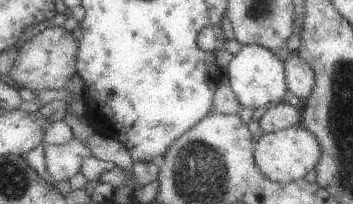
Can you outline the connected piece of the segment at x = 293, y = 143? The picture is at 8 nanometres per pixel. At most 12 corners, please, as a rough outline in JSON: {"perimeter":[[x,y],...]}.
{"perimeter":[[299,125],[262,134],[253,163],[268,181],[298,181],[320,149]]}

